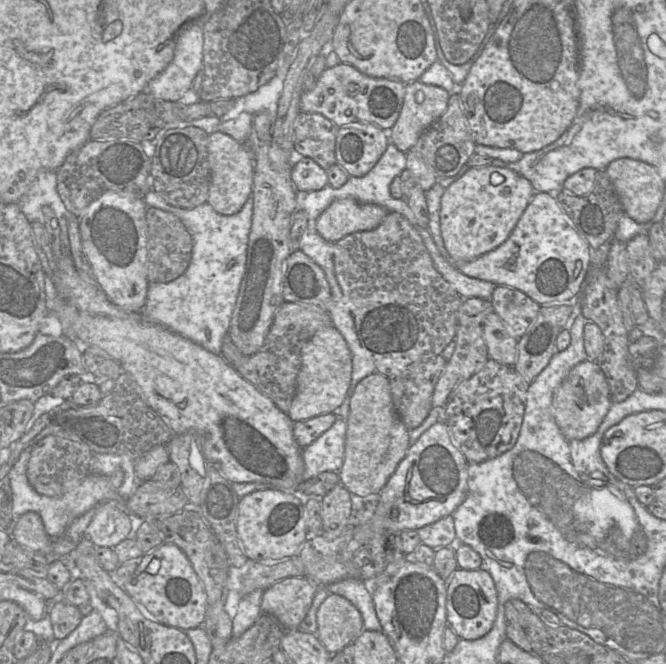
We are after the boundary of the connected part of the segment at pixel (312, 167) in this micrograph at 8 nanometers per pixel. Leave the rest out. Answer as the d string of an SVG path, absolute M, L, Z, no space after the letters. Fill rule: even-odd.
M295 156L291 168L291 180L296 191L318 191L328 185L326 170L315 161Z

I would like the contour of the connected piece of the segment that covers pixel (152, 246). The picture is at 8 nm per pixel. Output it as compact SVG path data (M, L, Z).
M148 208L146 211L147 223L147 279L152 283L169 283L180 277L188 268L193 240L182 223L182 221L172 213L157 208Z

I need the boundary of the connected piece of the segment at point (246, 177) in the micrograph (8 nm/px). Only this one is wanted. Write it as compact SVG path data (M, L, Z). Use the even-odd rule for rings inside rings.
M215 132L208 137L208 159L211 171L211 183L207 204L218 214L234 215L238 213L251 195L254 155L245 143L221 132Z

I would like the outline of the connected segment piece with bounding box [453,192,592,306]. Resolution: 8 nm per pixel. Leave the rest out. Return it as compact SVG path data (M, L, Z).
M535 192L515 228L502 245L474 260L455 261L453 264L457 270L470 278L514 288L543 306L552 302L574 302L579 298L592 271L590 254L591 248L570 223L556 196Z

